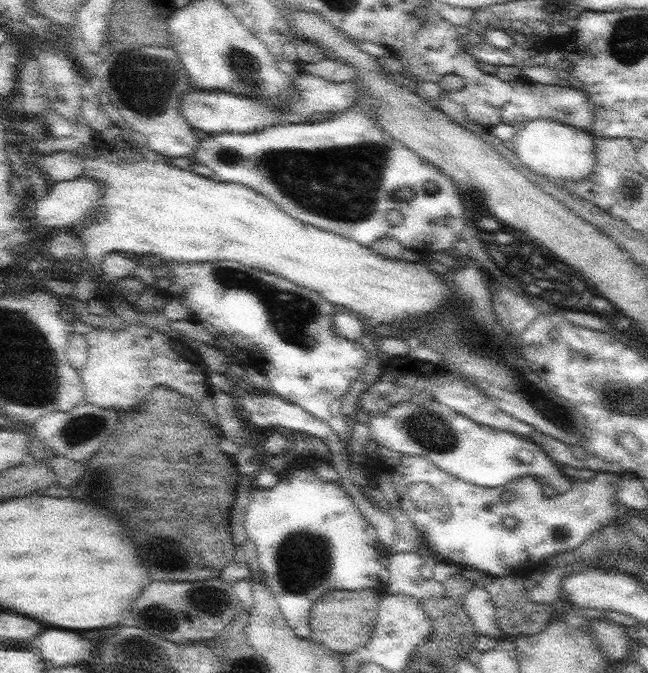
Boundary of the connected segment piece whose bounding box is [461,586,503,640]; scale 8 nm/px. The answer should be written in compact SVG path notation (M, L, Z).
M475 586L463 600L463 610L467 614L467 618L473 622L473 628L479 636L491 638L491 640L499 640L503 638L499 626L497 626L497 616L495 616L495 608L491 604L489 592L483 586Z

